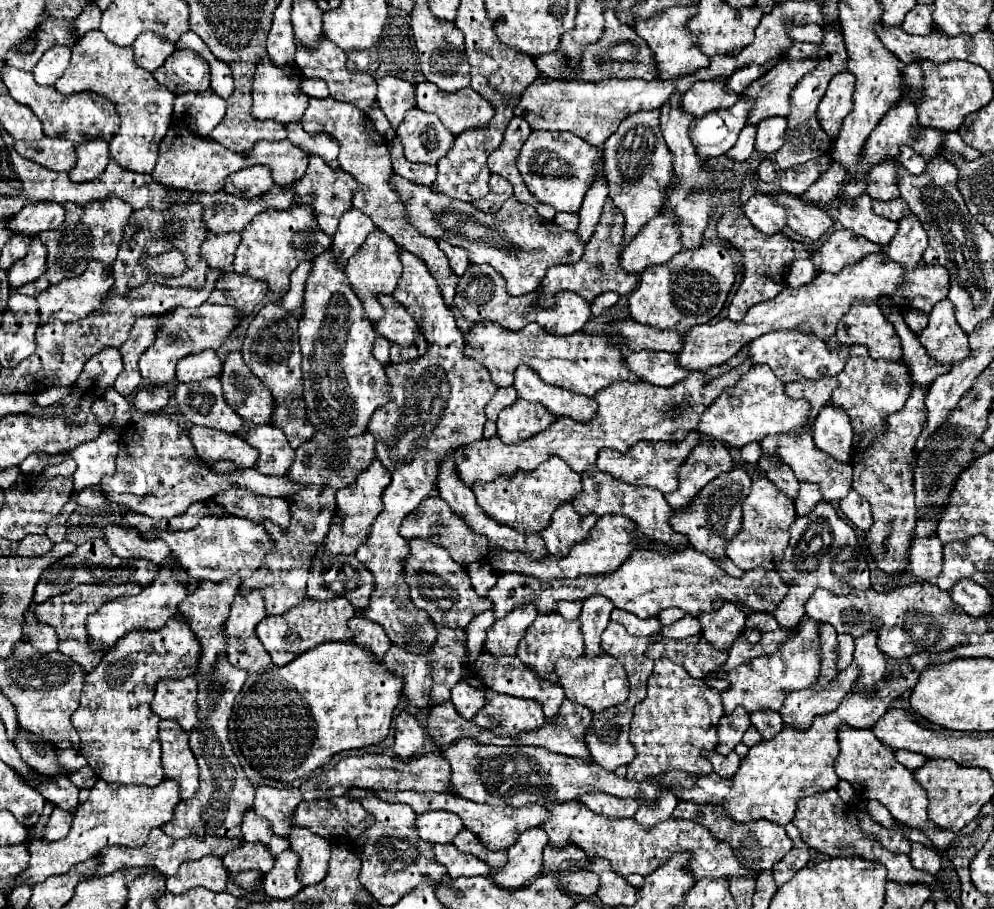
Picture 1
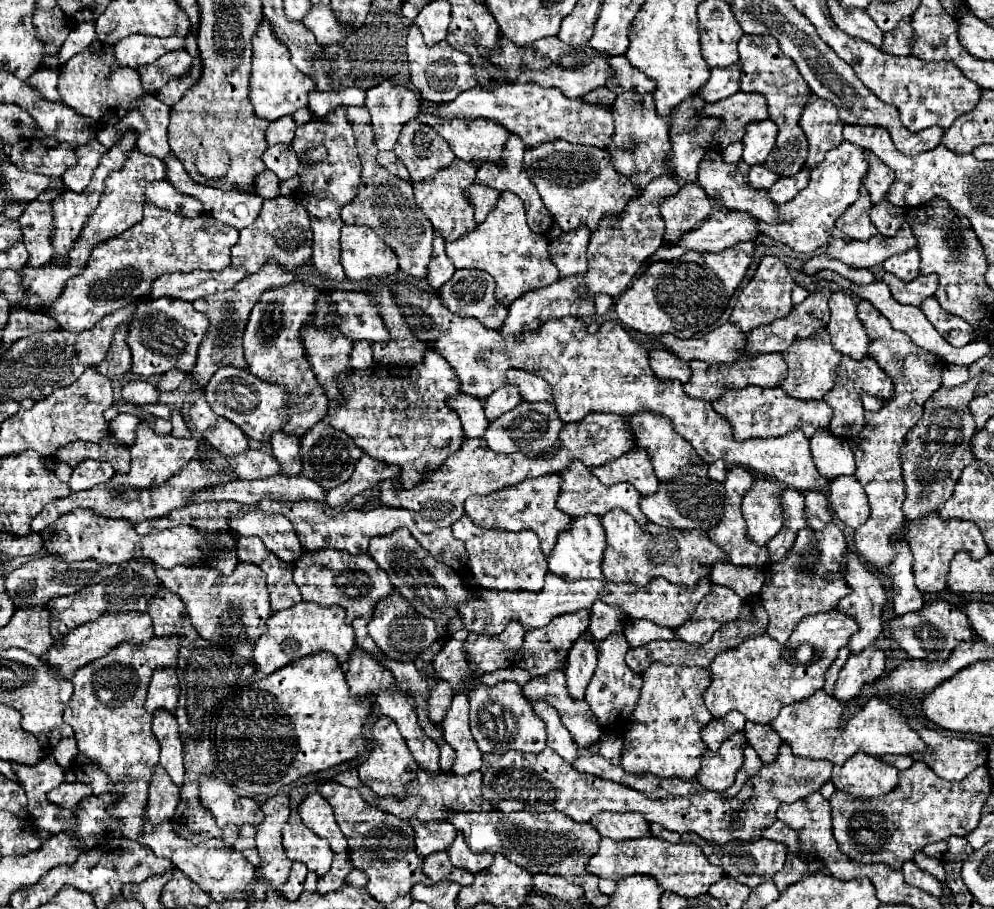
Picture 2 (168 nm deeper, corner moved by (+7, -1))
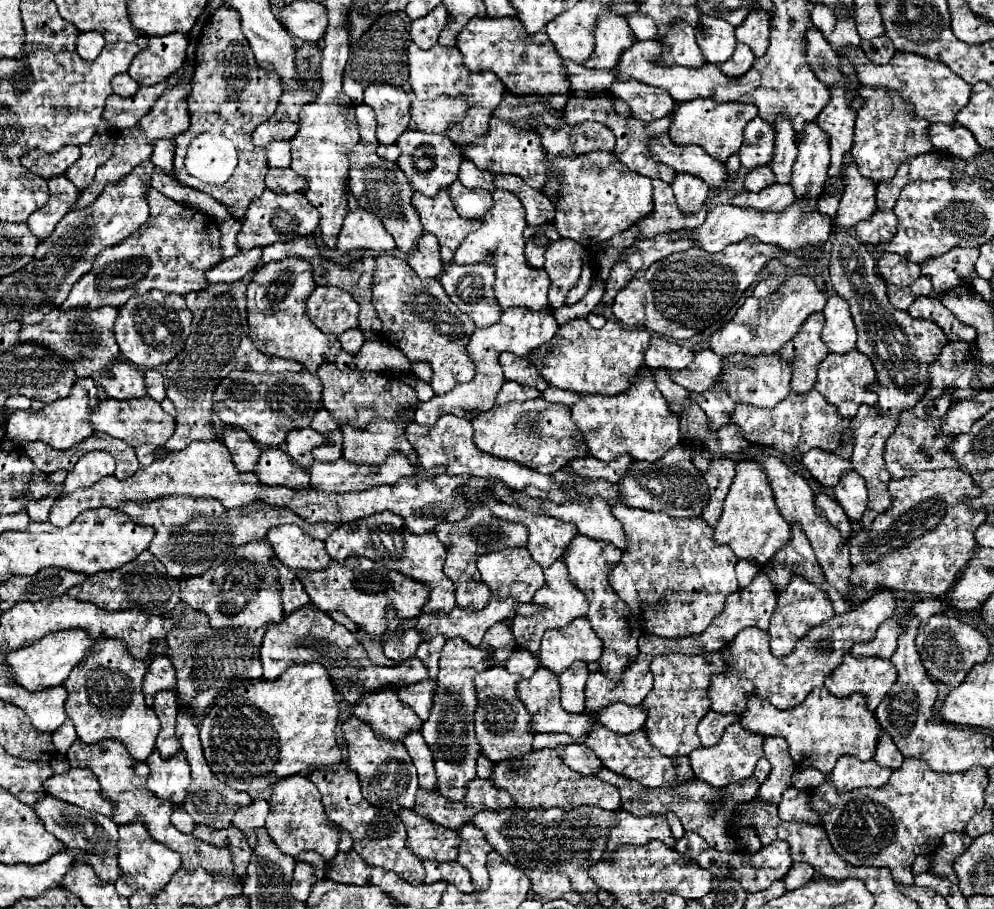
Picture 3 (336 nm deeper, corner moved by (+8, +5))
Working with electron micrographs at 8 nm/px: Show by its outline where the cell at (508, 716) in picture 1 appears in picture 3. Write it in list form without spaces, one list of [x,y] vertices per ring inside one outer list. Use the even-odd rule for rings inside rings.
[[[504,663],[478,673],[476,675],[476,691],[478,691],[478,709],[476,709],[476,737],[482,745],[482,755],[486,755],[490,761],[506,761],[506,759],[518,759],[532,749],[532,733],[528,733],[528,711],[524,705],[520,705],[520,699],[516,697],[516,683],[522,677],[510,675],[504,667]]]

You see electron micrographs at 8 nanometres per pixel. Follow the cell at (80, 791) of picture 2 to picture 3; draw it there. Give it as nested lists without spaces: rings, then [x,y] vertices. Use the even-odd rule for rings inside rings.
[[[68,769],[60,775],[52,775],[44,781],[44,789],[56,799],[112,817],[114,805],[100,795],[100,785],[88,769]]]

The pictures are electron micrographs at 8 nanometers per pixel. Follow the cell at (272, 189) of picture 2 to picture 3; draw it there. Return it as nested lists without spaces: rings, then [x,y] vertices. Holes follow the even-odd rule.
[[[268,169],[266,187],[274,193],[304,193],[308,181],[298,173],[292,173],[292,169]]]

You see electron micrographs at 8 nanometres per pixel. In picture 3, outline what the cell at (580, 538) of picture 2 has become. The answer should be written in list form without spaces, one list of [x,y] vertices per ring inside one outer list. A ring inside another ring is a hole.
[[[578,535],[576,541],[572,541],[572,545],[568,545],[564,553],[570,581],[588,597],[590,611],[586,619],[590,621],[598,637],[604,641],[604,653],[598,663],[600,663],[602,673],[612,681],[620,681],[628,663],[638,657],[638,639],[642,635],[642,627],[638,627],[638,621],[632,619],[630,609],[624,603],[620,603],[616,593],[608,585],[608,575],[612,567],[620,563],[620,557],[622,557],[620,549],[612,549],[612,545],[604,541],[592,541],[584,535]]]

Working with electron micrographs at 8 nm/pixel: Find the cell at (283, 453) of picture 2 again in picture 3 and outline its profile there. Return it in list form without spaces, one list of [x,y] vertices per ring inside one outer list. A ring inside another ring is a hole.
[[[296,429],[286,437],[286,453],[304,469],[310,469],[314,457],[312,451],[322,445],[330,445],[332,441],[314,429]]]

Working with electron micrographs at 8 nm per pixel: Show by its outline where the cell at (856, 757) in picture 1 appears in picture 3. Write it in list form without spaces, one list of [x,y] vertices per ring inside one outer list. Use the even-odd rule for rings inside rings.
[[[840,757],[832,771],[832,781],[840,789],[884,787],[890,773],[890,769],[880,769],[876,761],[856,761],[854,757]]]

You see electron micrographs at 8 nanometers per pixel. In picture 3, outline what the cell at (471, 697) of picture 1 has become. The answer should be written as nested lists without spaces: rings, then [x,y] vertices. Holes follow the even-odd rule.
[[[420,681],[420,683],[412,683],[412,685],[404,685],[398,691],[398,697],[404,705],[412,707],[414,713],[426,721],[430,707],[432,707],[432,693],[436,689],[434,681]]]

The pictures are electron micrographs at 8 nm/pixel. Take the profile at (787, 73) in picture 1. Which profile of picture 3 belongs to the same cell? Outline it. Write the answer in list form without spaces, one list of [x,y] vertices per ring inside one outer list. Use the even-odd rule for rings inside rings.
[[[694,99],[678,105],[678,109],[674,111],[668,135],[676,145],[700,145],[712,159],[726,163],[730,155],[738,153],[744,137],[744,127],[756,115],[758,115],[758,109],[752,103],[734,103],[734,101],[716,103],[712,99]]]

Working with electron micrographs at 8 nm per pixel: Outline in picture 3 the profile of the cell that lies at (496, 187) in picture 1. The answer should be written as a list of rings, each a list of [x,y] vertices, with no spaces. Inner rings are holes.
[[[454,181],[448,189],[450,199],[454,203],[454,209],[464,219],[478,219],[484,217],[484,213],[492,207],[492,195],[484,191],[466,189],[460,181]]]

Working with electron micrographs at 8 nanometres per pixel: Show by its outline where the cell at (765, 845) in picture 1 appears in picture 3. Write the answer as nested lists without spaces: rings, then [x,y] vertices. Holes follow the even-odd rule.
[[[686,833],[678,841],[676,851],[682,853],[684,857],[688,857],[688,861],[694,861],[696,865],[708,869],[714,877],[730,877],[730,879],[740,881],[740,885],[744,887],[746,893],[758,893],[758,891],[768,889],[774,881],[784,879],[784,875],[788,873],[788,869],[794,863],[786,841],[774,841],[772,845],[766,845],[752,855],[742,855],[742,853],[720,853],[720,851],[712,849],[698,833]]]

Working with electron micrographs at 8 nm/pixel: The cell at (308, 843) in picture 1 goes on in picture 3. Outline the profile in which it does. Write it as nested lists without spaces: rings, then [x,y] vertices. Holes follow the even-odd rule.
[[[306,775],[286,777],[284,781],[274,783],[270,793],[270,813],[266,819],[266,829],[272,841],[288,855],[296,857],[302,851],[318,851],[326,861],[338,853],[340,831],[328,821],[328,815],[322,805],[322,795],[316,785]]]

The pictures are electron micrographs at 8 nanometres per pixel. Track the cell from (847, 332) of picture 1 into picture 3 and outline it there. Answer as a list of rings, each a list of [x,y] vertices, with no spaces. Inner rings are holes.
[[[832,295],[824,307],[824,329],[822,329],[822,341],[826,343],[826,347],[832,351],[832,353],[848,353],[856,347],[856,327],[852,323],[852,315],[848,311],[848,303],[842,299],[842,297],[836,297]]]

